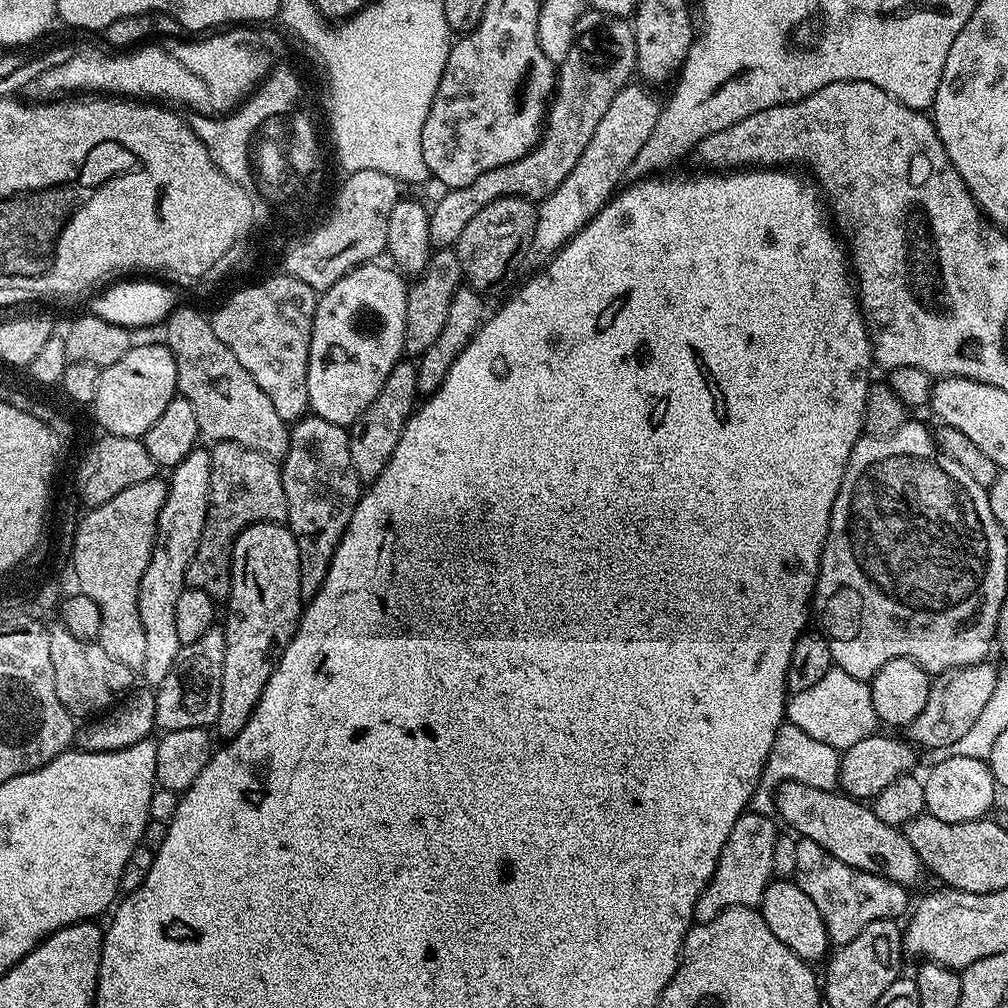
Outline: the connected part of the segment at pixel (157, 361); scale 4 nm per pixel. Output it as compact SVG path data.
M137 343L114 366L101 371L94 405L96 420L107 435L143 438L177 394L174 354L168 345Z

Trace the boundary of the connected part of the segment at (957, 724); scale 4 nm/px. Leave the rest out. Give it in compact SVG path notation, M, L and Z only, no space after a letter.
M989 662L971 664L961 668L951 668L945 672L939 673L933 679L930 686L930 698L926 702L926 710L918 714L908 723L906 736L913 745L922 747L925 750L934 748L945 748L970 730L974 722L978 722L978 717L982 715L986 702L990 700L990 694L994 694L998 668Z

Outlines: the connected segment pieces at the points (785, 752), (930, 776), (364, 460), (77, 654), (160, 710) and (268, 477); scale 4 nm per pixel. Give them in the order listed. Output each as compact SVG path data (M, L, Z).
M785 722L774 734L774 746L768 755L768 761L760 775L760 784L754 790L751 811L760 816L776 816L776 789L778 785L786 780L802 782L806 786L814 786L818 790L833 790L840 782L840 757L841 749L834 746L826 746L826 742L817 742L810 738L798 726Z
M965 755L945 756L941 760L935 761L930 772L923 777L926 797L925 811L942 822L964 822L983 819L994 804L994 798L998 795L998 789L993 782L993 775L990 774L987 761L976 758L969 758Z
M408 358L400 359L394 370L390 370L386 382L382 382L382 390L378 390L378 398L374 398L374 402L370 402L366 410L362 410L362 414L351 424L348 432L350 458L354 458L354 470L361 482L377 480L382 470L386 470L394 454L394 446L398 446L398 438L409 416L417 407L420 395L416 364Z
M63 626L53 627L48 637L50 662L54 666L54 690L58 694L58 702L66 706L72 717L92 718L103 714L133 687L134 673L122 666L122 662L114 662L99 642L74 638L74 634Z
M214 626L198 638L198 642L183 645L170 666L170 674L155 685L156 728L164 732L187 728L208 728L215 725L218 706L222 702L222 662L226 662L226 638L223 627Z
M218 440L211 445L212 465L210 466L210 482L208 483L208 509L206 510L206 522L202 526L202 538L198 538L198 550L194 550L194 558L188 567L187 587L197 588L198 590L206 590L206 594L210 594L210 598L217 602L224 602L228 599L228 592L232 589L232 551L234 550L234 542L236 536L242 534L242 530L246 530L251 524L279 524L287 521L288 503L286 502L286 490L282 490L282 478L280 477L280 469L277 461L272 460L266 454L262 454L258 450L250 450L241 444L235 444L229 440Z

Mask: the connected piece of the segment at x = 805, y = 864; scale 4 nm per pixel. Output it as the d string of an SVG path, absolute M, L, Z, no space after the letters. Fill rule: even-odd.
M800 838L796 845L798 866L794 882L799 888L806 890L810 902L818 906L818 914L822 914L822 922L826 922L828 938L833 945L839 946L850 942L850 938L858 938L858 934L862 934L862 930L866 930L870 922L896 920L909 911L909 889L903 888L898 882L863 872L854 866L846 866L846 862L838 862L834 854L822 850L818 842Z

